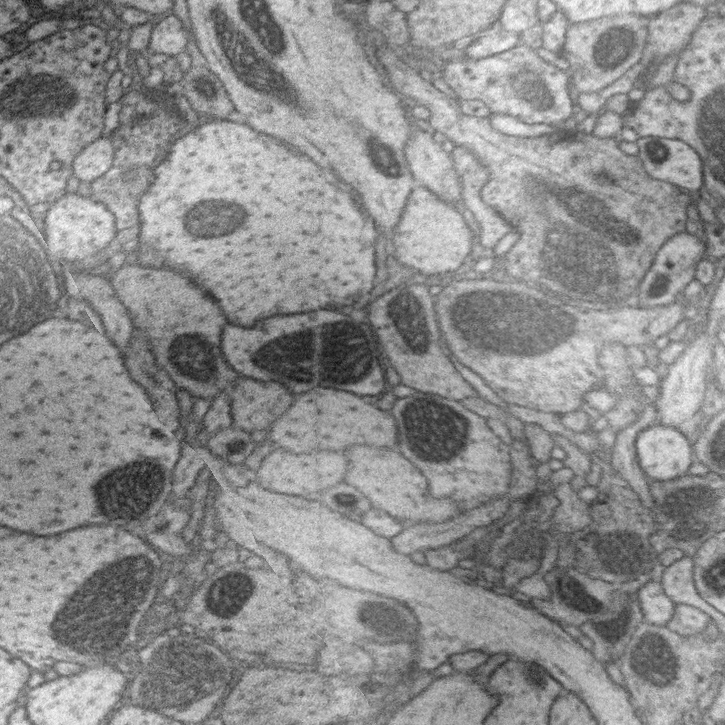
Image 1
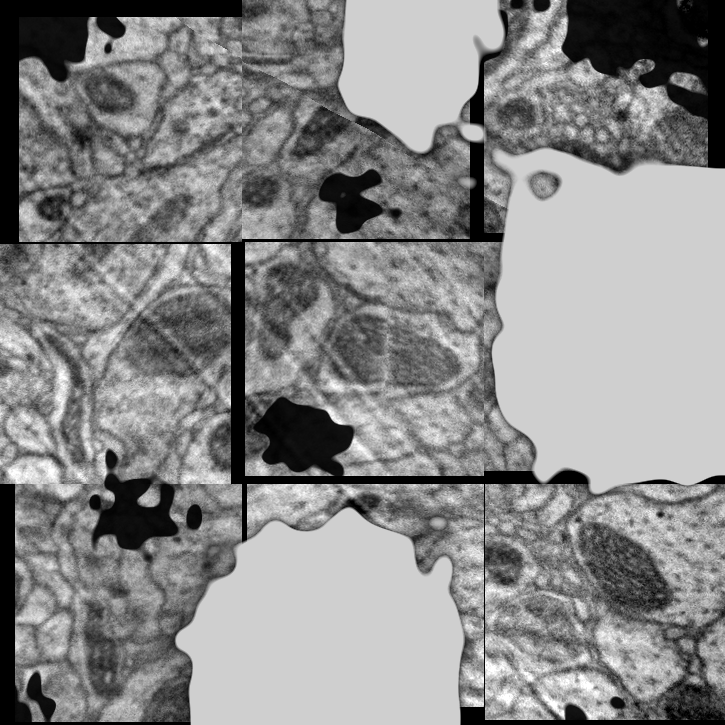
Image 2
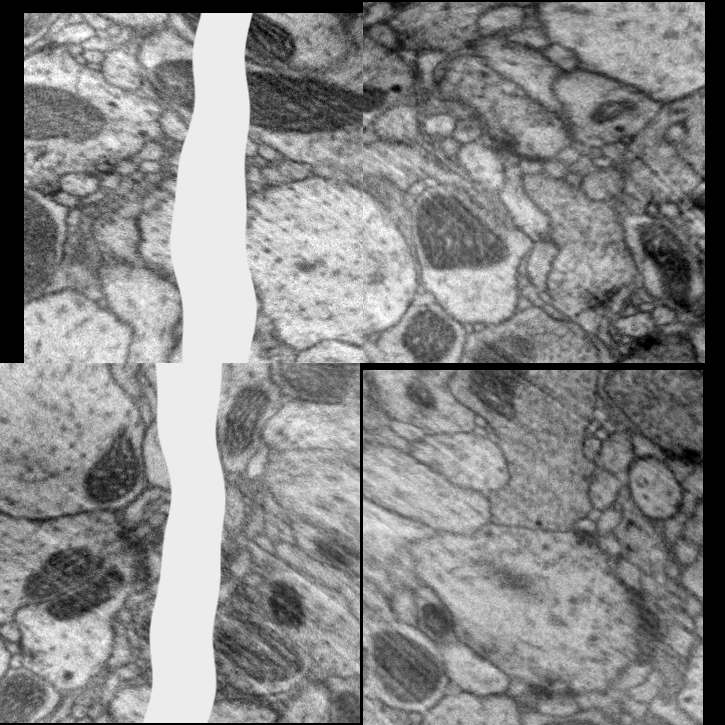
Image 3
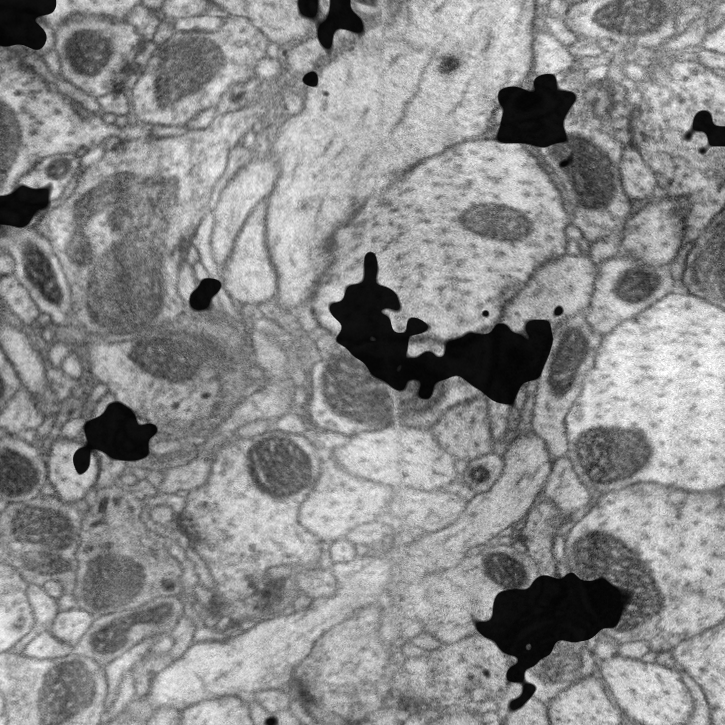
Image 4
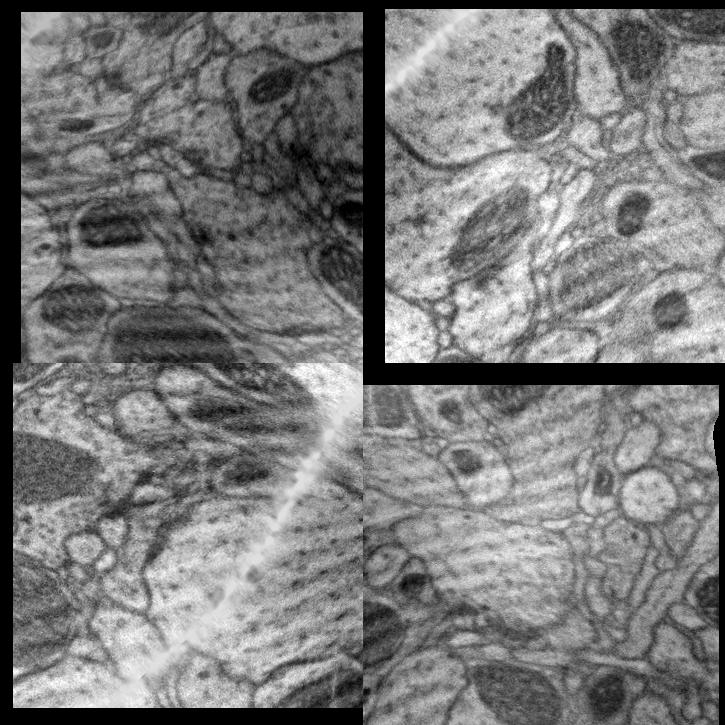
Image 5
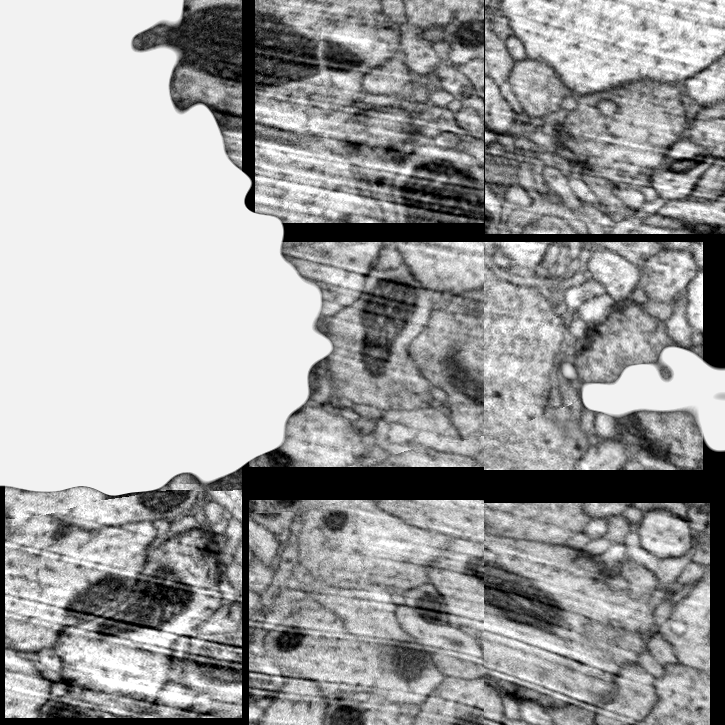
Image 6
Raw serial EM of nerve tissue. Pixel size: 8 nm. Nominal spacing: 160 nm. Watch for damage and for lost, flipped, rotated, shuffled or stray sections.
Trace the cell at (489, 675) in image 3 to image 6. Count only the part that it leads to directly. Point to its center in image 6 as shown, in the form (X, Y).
(459, 655)

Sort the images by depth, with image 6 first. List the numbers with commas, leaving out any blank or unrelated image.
6, 3, 5, 2, 1, 4

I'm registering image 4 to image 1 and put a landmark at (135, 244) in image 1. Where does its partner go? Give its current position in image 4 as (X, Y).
(574, 259)

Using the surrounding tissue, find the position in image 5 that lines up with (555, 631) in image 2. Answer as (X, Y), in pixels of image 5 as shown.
(571, 284)

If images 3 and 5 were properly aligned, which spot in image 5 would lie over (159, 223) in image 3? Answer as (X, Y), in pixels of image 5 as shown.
(160, 580)

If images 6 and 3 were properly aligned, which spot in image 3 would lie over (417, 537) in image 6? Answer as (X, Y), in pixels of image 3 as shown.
(411, 532)

